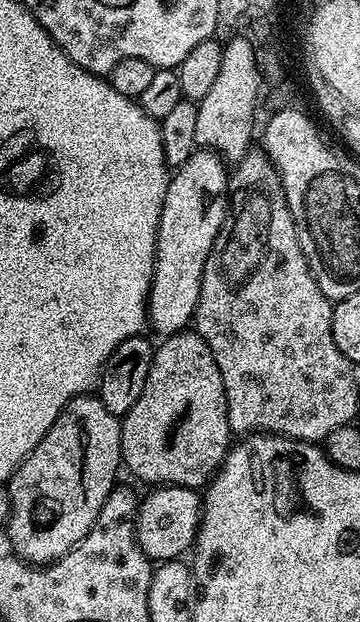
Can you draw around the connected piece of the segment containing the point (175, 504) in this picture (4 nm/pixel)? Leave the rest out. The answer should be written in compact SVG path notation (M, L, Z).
M157 486L148 496L138 503L138 530L136 540L153 561L180 559L183 551L191 552L196 542L196 531L200 528L200 512L202 495L199 490L191 487Z

